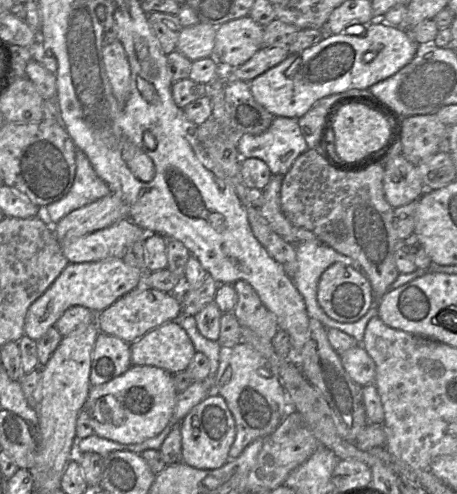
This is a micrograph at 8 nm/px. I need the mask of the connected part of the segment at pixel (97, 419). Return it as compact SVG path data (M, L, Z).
M131 365L122 375L91 387L84 410L94 434L121 444L137 444L155 437L173 421L177 394L171 373L154 366Z

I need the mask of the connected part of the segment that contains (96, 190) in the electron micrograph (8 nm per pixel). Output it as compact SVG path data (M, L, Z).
M76 149L76 175L70 190L59 201L40 207L37 217L47 225L55 225L70 212L110 193L110 187L96 174L87 156Z

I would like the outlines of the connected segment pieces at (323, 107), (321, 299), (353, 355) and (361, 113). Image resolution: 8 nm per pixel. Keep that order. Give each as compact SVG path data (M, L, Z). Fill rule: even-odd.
M352 89L343 93L330 95L317 101L307 113L298 119L299 127L309 149L319 147L320 139L332 105L342 97L356 94L376 97L370 93L369 89Z
M334 263L323 272L318 282L317 300L327 316L341 323L357 322L375 306L375 296L365 274L342 263Z
M361 344L343 352L340 358L345 371L354 382L361 387L374 385L376 365Z
M362 104L343 106L333 121L335 149L345 161L360 161L384 148L392 137L389 121Z

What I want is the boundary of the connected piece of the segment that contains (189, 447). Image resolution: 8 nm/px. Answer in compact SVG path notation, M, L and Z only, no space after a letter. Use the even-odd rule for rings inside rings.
M213 391L194 406L180 422L182 460L187 465L212 470L228 462L228 454L236 437L236 423L225 399Z

